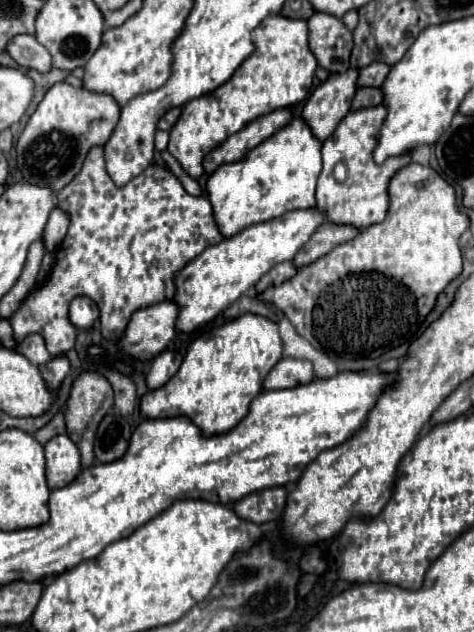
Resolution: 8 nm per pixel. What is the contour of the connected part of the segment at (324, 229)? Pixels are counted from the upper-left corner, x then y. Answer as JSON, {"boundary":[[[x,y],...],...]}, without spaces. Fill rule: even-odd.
{"boundary":[[[323,223],[313,233],[313,239],[309,239],[309,243],[305,243],[305,247],[301,247],[301,251],[297,251],[297,255],[293,257],[291,263],[297,263],[297,271],[299,271],[301,267],[305,267],[305,265],[317,261],[319,257],[327,255],[337,245],[353,239],[357,233],[359,233],[359,229],[349,227],[349,225]]]}

